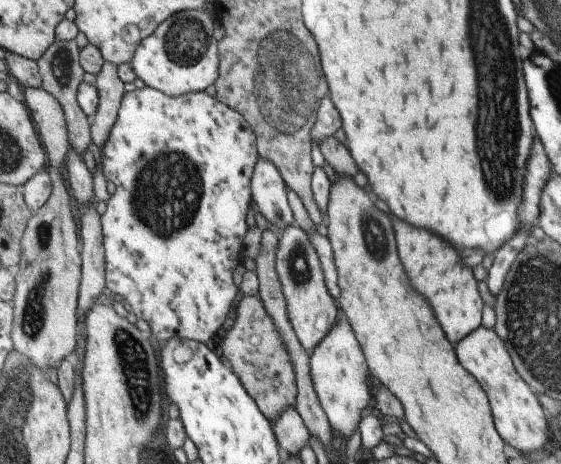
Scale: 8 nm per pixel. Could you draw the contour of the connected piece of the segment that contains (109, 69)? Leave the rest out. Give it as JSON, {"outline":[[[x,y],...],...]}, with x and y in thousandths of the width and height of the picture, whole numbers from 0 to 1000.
{"outline":[[[187,131],[178,157],[169,162],[175,231],[160,254],[160,304],[182,321],[193,282],[207,256],[210,228],[221,205],[219,179],[207,162],[207,140]]]}

